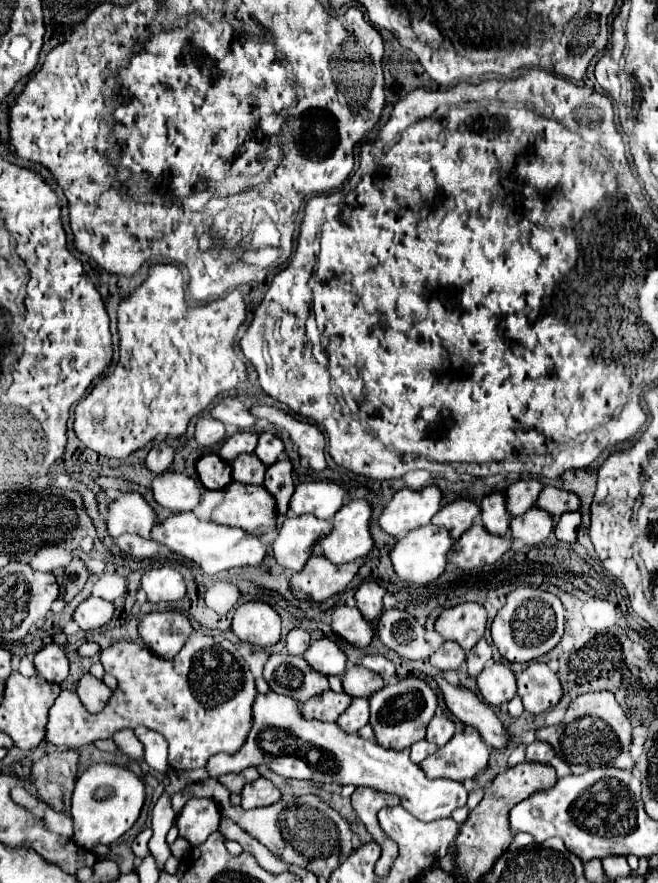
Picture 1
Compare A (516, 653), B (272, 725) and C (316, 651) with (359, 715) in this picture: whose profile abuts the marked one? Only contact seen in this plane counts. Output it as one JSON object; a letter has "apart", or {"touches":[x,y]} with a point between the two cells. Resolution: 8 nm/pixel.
{"A":"apart","B":{"touches":[344,730]},"C":"apart"}

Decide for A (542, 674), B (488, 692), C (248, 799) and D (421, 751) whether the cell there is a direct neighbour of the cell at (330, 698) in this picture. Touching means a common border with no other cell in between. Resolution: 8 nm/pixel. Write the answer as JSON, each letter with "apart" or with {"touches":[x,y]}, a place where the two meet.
{"A":"apart","B":"apart","C":"apart","D":"apart"}

